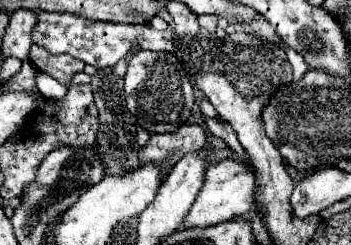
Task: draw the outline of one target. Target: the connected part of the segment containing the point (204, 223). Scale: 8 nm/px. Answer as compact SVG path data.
M223 159L215 165L209 165L205 173L205 185L193 203L189 215L185 217L183 227L211 227L217 223L225 223L235 219L237 215L247 213L251 207L255 207L255 193L257 193L257 177L251 163L235 161L235 159Z

